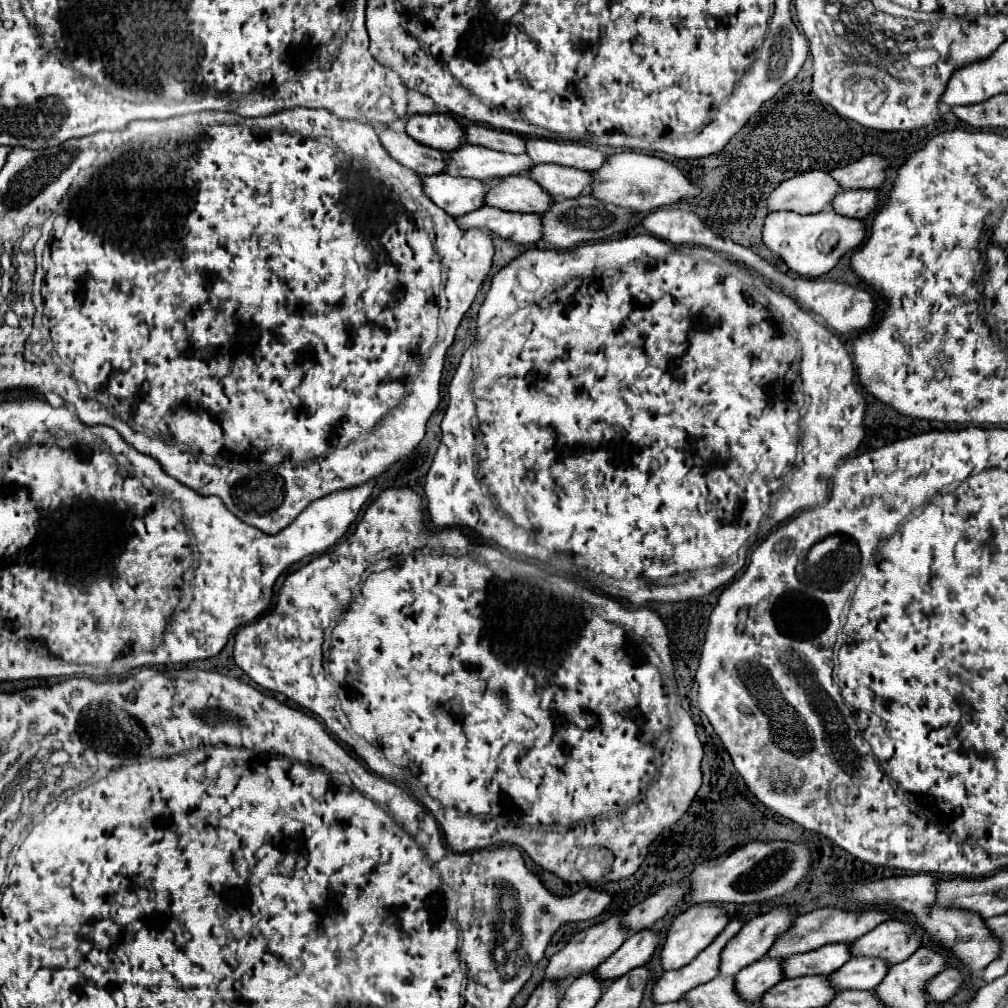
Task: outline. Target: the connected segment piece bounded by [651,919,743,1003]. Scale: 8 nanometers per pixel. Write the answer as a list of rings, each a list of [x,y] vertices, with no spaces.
[[[739,919],[729,921],[727,927],[717,935],[717,939],[707,949],[703,949],[703,953],[697,959],[693,959],[689,965],[677,969],[677,971],[665,971],[653,985],[653,991],[651,991],[653,1001],[655,1003],[677,1001],[689,989],[717,977],[717,963],[719,963],[721,949],[725,947],[725,943],[731,937],[735,937],[739,933],[741,927],[743,927],[743,921],[739,921]]]

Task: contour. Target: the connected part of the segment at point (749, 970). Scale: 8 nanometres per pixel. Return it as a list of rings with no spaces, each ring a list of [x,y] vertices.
[[[763,957],[761,961],[755,961],[753,965],[741,969],[739,975],[735,975],[735,991],[745,1003],[755,1003],[769,987],[777,985],[781,979],[781,961],[769,961]]]

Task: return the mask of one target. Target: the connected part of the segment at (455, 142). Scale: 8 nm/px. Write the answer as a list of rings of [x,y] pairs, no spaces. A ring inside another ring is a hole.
[[[449,113],[411,115],[407,119],[405,133],[439,151],[453,151],[463,143],[463,127]]]

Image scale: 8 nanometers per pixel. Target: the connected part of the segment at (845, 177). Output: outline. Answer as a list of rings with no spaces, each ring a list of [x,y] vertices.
[[[879,155],[861,157],[859,161],[829,171],[841,189],[877,189],[885,181],[885,159]]]

